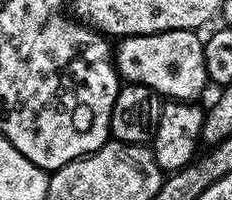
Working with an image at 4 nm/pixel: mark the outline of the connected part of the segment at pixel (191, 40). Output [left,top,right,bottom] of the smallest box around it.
[115,29,209,102]

